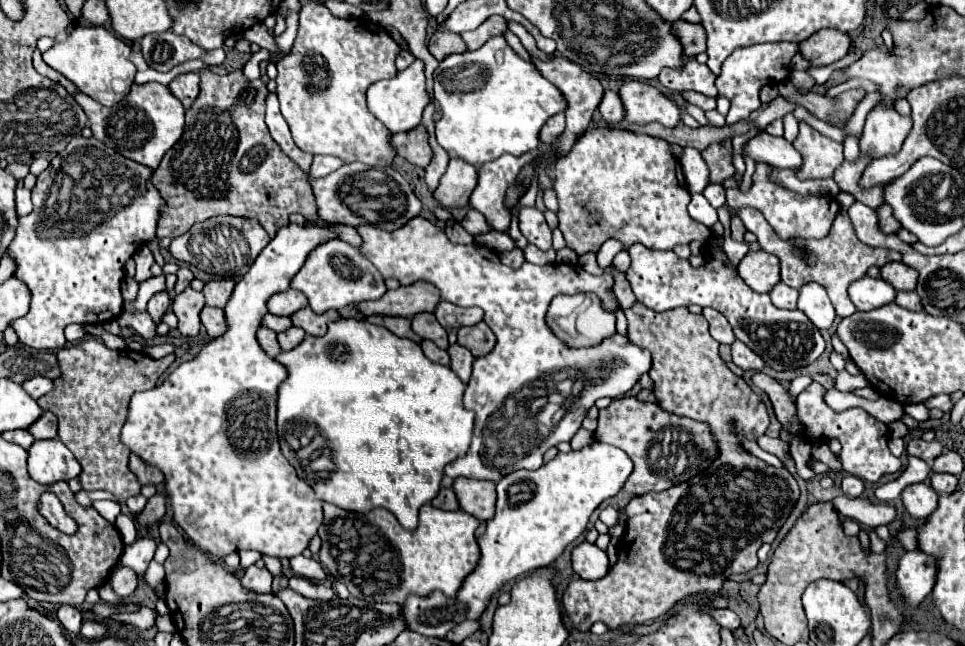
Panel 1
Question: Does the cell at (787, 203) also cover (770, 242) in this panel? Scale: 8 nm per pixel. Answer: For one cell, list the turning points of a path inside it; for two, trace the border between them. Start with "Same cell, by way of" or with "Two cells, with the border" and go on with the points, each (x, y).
Two cells, with the border (730, 209), (756, 208), (767, 219), (767, 222), (773, 227), (779, 238), (782, 239), (826, 238), (830, 234), (835, 218), (842, 211)

